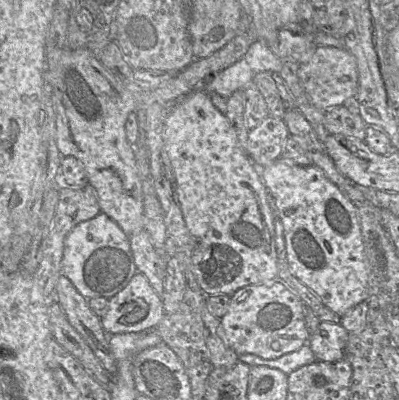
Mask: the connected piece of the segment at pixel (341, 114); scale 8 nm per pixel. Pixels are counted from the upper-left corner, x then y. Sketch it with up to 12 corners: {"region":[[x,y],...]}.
{"region":[[343,105],[325,111],[330,134],[364,141],[368,127]]}

